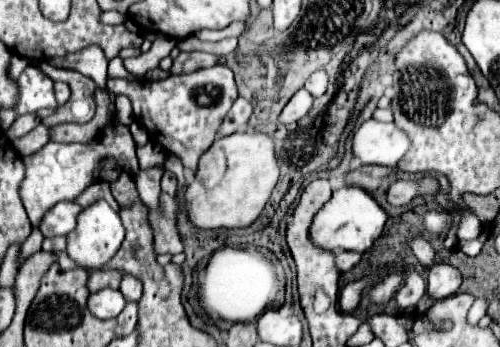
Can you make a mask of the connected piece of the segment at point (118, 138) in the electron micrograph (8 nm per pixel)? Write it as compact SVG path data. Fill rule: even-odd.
M114 104L108 108L108 124L104 132L90 144L48 142L44 148L40 148L40 152L34 152L32 156L24 156L24 160L26 160L26 178L20 186L20 196L34 228L40 226L42 216L54 204L64 200L76 200L76 196L80 196L92 182L96 182L106 162L116 162L124 172L130 172L132 176L138 172L136 146L134 146L132 134L128 126L118 122Z

